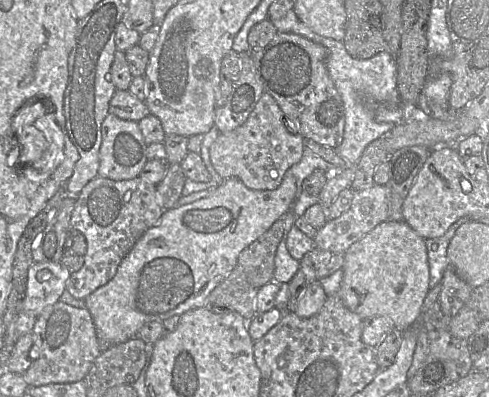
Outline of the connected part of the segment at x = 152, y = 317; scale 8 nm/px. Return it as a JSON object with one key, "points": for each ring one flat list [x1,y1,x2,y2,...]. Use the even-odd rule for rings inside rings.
{"points":[[289,169,280,186,274,190,252,190,239,179,228,178,210,196,164,210,159,222,149,228,123,258,115,276,84,299,101,344,110,346,126,342,148,322,163,322,205,306,209,294,238,265,240,253,282,218,296,198,296,180]]}

